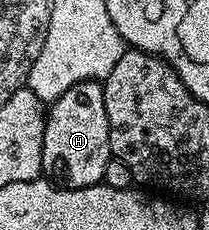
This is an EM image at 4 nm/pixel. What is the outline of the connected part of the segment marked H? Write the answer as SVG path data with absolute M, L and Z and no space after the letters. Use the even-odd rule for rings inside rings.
M101 81L76 84L72 88L68 88L68 92L64 92L64 96L49 103L44 128L42 169L57 185L66 186L70 190L99 185L104 176L104 168L108 168L111 157L108 112L104 112L104 92Z

